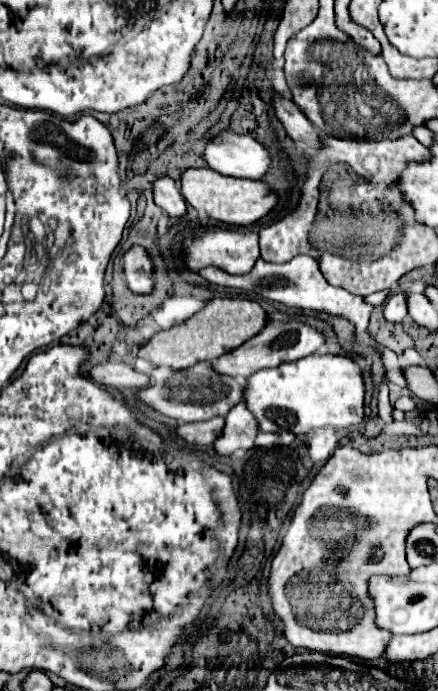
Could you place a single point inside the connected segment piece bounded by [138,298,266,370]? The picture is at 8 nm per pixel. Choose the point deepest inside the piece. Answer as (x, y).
(223, 324)

